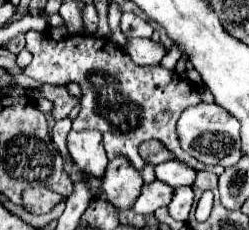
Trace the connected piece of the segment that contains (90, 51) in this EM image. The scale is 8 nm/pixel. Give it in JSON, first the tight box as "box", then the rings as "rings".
{"box":[24,31,225,175],"rings":[[[28,31],[26,49],[34,55],[34,59],[24,69],[24,75],[48,85],[78,83],[82,87],[82,111],[72,121],[72,129],[98,129],[104,135],[108,159],[126,157],[140,171],[146,163],[142,157],[138,157],[138,145],[146,139],[158,139],[168,151],[176,155],[178,161],[184,161],[192,169],[216,175],[224,172],[225,168],[220,165],[208,166],[196,161],[178,145],[176,121],[182,109],[202,103],[198,87],[186,81],[178,71],[168,71],[162,65],[134,65],[122,47],[110,39],[100,39],[94,35],[70,35],[54,41],[48,31]]]}

